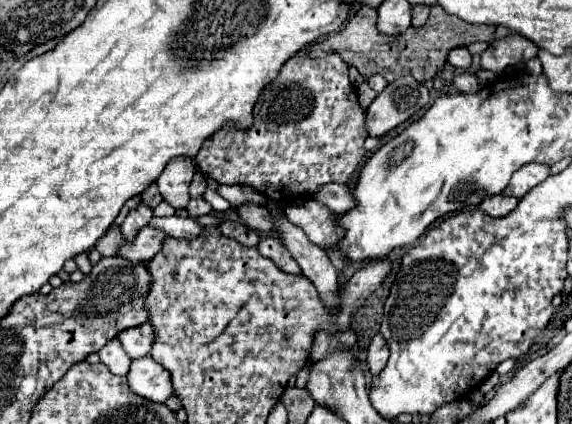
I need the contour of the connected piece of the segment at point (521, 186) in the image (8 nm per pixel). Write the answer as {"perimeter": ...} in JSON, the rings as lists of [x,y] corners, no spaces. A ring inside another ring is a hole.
{"perimeter":[[[529,163],[521,167],[517,173],[513,173],[509,185],[505,187],[503,195],[521,199],[525,193],[529,193],[533,187],[537,187],[541,181],[549,177],[549,165],[543,163]]]}

